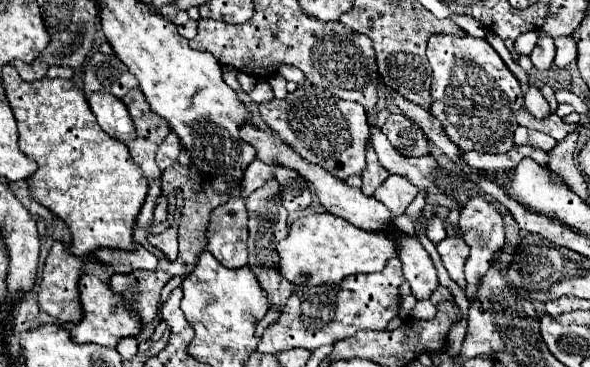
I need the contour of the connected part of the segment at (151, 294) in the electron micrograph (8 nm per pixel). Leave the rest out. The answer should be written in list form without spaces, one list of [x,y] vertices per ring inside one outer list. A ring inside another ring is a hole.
[[[166,259],[158,261],[154,271],[132,271],[130,275],[112,275],[110,287],[114,293],[130,293],[124,297],[124,303],[138,311],[144,325],[148,325],[156,317],[160,291],[162,287],[176,275],[186,275],[192,271],[188,263],[166,263]]]

